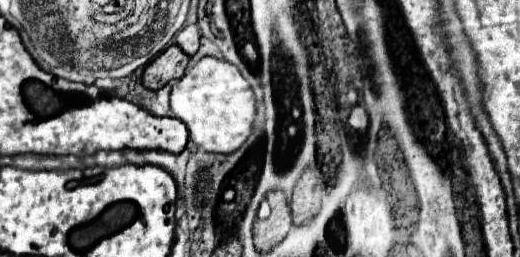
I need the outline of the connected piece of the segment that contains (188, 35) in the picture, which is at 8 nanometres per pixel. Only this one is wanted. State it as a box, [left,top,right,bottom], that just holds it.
[174,24,200,56]

